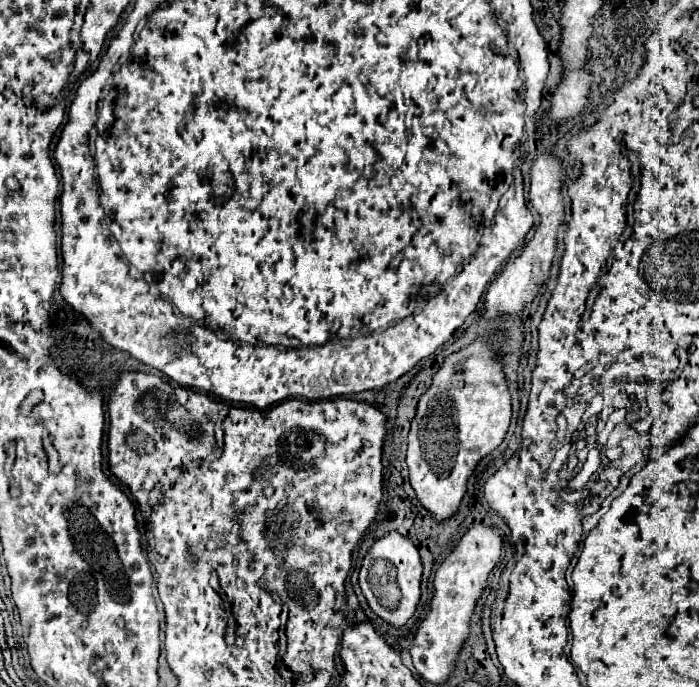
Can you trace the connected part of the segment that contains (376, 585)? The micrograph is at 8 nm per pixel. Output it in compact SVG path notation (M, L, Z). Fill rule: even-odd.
M389 532L385 538L377 540L369 554L363 558L359 586L371 610L387 624L401 628L417 610L421 598L421 574L421 558L415 544L411 544L411 540L401 536L399 532Z

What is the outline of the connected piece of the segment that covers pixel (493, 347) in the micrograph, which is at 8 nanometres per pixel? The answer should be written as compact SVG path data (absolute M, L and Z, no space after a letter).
M483 336L451 354L433 376L431 388L421 396L411 422L407 466L409 482L423 508L443 522L457 514L467 482L477 464L505 438L511 418L511 398L501 364L497 362L503 336Z

